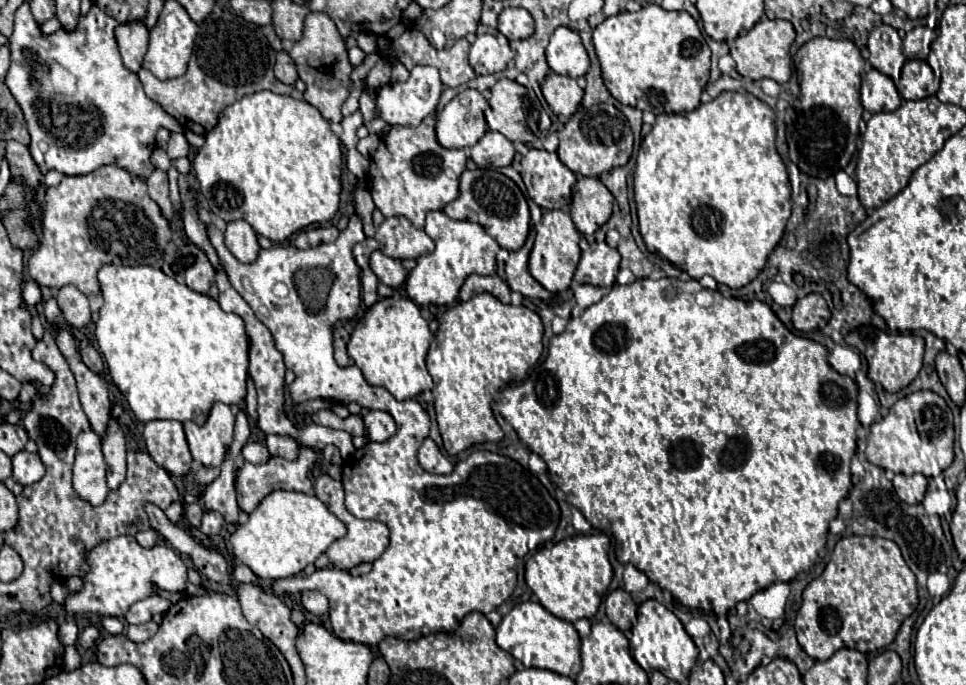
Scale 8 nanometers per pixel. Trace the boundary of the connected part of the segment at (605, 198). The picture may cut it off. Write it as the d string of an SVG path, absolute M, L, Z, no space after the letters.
M579 176L573 186L571 200L571 218L577 230L585 236L591 236L599 226L603 226L613 212L613 196L599 182L599 178Z

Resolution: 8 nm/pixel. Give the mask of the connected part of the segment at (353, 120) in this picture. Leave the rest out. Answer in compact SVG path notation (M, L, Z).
M361 112L351 114L349 118L343 118L341 126L343 126L343 134L339 138L343 138L343 142L357 142L357 128L363 124L363 116Z

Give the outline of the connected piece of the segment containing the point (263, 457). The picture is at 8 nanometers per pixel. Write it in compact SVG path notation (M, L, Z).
M248 442L242 449L242 456L245 461L253 464L263 464L271 458L269 450L263 444L257 442Z

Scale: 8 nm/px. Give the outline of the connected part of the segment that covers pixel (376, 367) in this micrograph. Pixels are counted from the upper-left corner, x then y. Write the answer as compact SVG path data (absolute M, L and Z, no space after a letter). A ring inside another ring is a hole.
M381 298L369 306L361 320L355 324L347 352L369 384L387 388L397 400L407 400L433 386L425 364L431 340L433 334L429 324L413 300L395 298L393 302L393 298Z

